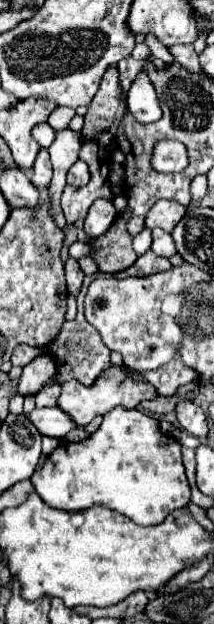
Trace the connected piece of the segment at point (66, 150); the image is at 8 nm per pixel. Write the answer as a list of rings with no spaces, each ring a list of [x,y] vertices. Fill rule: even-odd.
[[[69,128],[57,132],[53,144],[49,146],[49,154],[51,154],[51,164],[53,164],[53,180],[49,184],[49,216],[55,220],[57,228],[59,230],[65,230],[65,218],[63,218],[63,212],[59,208],[59,198],[61,198],[61,192],[65,188],[65,174],[71,166],[73,160],[77,160],[79,156],[79,148],[81,148],[83,140],[81,140],[81,134],[79,132],[73,132]]]

